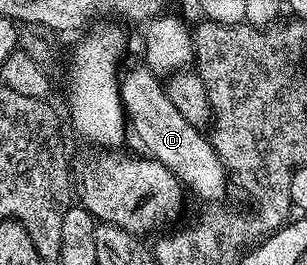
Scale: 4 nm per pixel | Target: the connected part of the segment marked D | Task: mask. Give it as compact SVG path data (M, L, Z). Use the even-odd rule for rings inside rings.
M139 63L131 70L122 74L119 82L119 94L123 100L123 109L127 114L130 132L135 133L137 140L143 144L142 152L148 157L152 157L157 163L161 163L165 167L169 167L169 171L173 171L173 175L177 175L177 179L183 182L188 190L191 189L200 197L201 200L207 201L203 203L219 203L223 196L227 193L227 185L229 186L229 178L227 176L227 168L221 163L219 153L216 152L215 146L211 144L206 136L201 134L200 126L188 123L181 116L181 111L177 111L177 107L173 107L173 102L169 100L164 82L155 76L155 72L149 68L146 63Z

